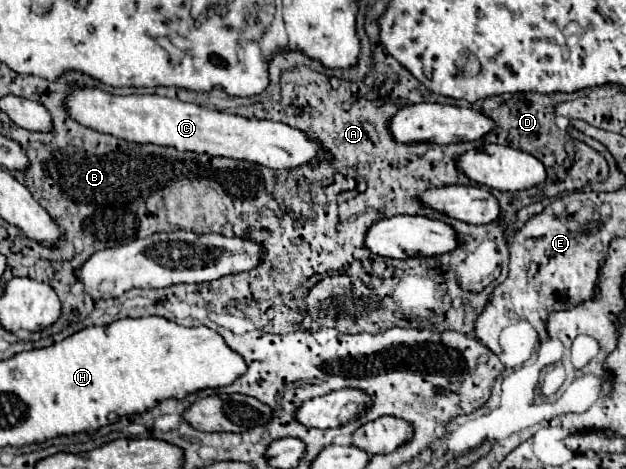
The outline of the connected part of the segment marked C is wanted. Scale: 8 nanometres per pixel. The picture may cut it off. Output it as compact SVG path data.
M74 88L66 100L68 114L96 132L104 132L126 142L172 146L186 152L204 152L210 156L226 156L234 160L254 162L272 170L292 170L302 164L320 164L330 160L320 140L312 140L306 132L284 122L250 120L226 112L210 110L198 104L186 104L164 96L112 96L98 88Z

